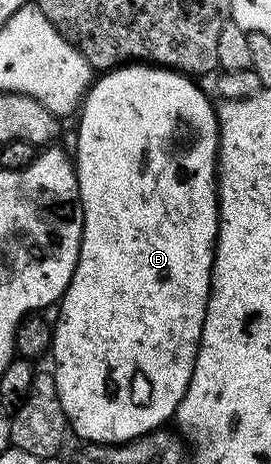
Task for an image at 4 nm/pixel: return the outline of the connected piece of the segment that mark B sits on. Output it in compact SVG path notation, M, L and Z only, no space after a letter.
M135 61L99 74L80 104L76 170L82 202L82 244L78 264L60 300L59 317L52 327L52 374L69 430L73 434L75 431L87 444L127 443L169 424L166 422L175 418L192 377L198 342L204 329L214 246L218 240L218 112L215 104L210 104L209 97L194 83L197 82L183 72Z

